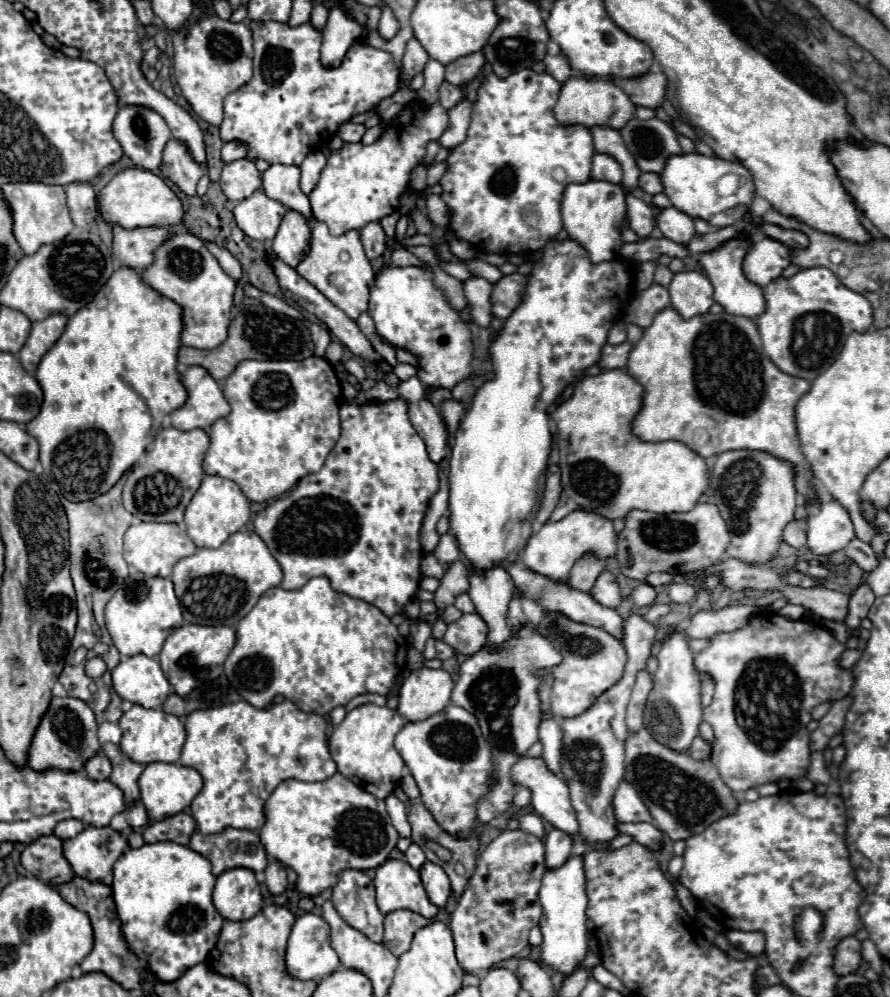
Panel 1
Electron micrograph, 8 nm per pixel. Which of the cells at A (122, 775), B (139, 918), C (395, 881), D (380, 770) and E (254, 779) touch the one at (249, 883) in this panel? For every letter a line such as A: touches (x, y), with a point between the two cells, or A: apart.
A: apart
B: touches (218, 911)
C: apart
D: apart
E: apart

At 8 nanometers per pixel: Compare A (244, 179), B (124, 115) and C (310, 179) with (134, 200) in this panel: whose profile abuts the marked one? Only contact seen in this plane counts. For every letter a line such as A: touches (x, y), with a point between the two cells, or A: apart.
A: apart
B: touches (144, 168)
C: apart

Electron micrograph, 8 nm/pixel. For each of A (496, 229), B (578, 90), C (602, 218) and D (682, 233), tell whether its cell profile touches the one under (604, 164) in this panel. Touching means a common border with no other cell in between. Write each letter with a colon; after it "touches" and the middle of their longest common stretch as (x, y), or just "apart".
A: touches (591, 164)
B: apart
C: touches (605, 179)
D: apart

